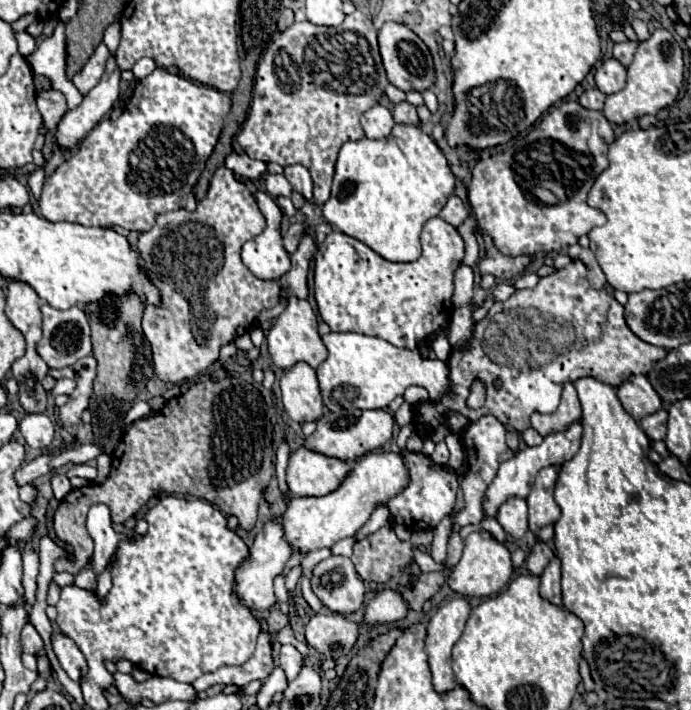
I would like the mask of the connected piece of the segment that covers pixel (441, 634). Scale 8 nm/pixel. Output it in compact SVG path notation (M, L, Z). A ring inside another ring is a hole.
M453 598L441 606L427 622L425 652L433 674L433 688L443 694L457 686L451 670L451 648L461 638L471 606L465 598Z

